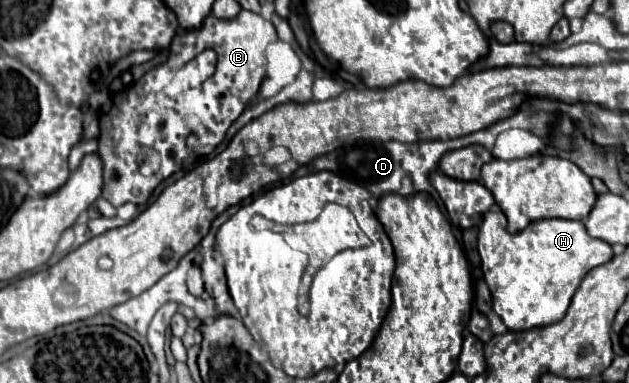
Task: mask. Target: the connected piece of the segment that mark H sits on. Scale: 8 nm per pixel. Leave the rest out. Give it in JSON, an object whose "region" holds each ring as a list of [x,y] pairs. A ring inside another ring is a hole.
{"region":[[[497,207],[483,215],[477,248],[485,283],[493,295],[493,309],[511,331],[545,327],[563,319],[581,279],[595,267],[613,259],[609,243],[587,235],[581,221],[541,219],[521,233],[507,233],[507,221]]]}

